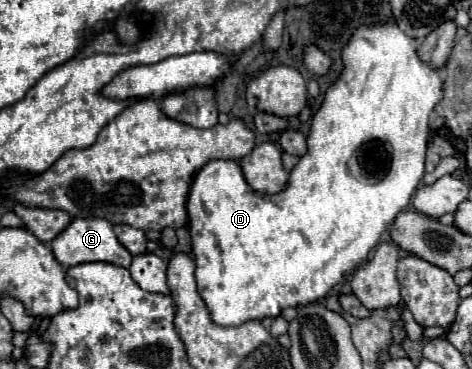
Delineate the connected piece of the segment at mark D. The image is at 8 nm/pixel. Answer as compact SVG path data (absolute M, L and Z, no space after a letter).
M389 17L385 21L375 21L371 25L361 25L351 35L349 43L343 47L341 53L343 59L343 71L337 77L337 81L327 89L325 99L319 107L319 111L313 117L311 131L307 137L309 153L299 159L299 165L291 171L289 187L285 193L279 195L261 195L255 193L247 184L243 176L239 162L236 160L217 159L207 163L201 171L195 175L187 199L187 211L189 211L189 233L193 239L193 257L197 263L195 279L197 289L207 303L211 311L211 319L225 327L241 325L249 319L263 319L263 317L277 317L287 307L307 305L313 301L319 301L328 296L329 292L337 285L345 273L357 269L361 263L367 261L369 251L377 245L381 233L393 223L399 211L403 211L417 191L419 181L425 173L425 153L427 153L427 135L429 135L429 115L435 109L435 105L443 99L443 77L441 71L435 67L429 67L419 57L419 41L415 37L405 35L399 25L395 23L395 17Z

